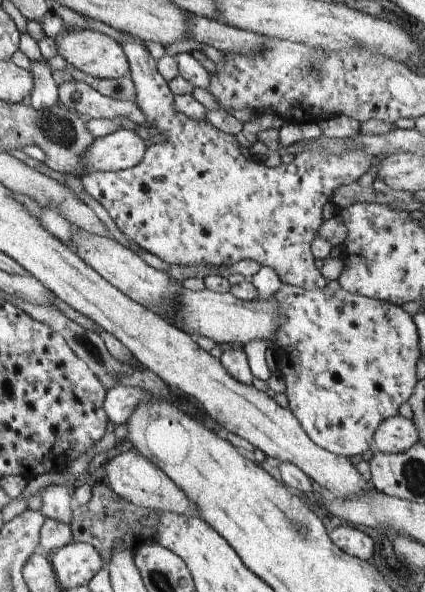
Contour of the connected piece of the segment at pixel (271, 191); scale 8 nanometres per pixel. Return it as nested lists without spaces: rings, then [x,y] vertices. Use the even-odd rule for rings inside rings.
[[[121,32],[123,40],[121,47],[124,50],[125,56],[129,61],[130,66],[130,79],[135,85],[136,95],[135,97],[138,108],[146,117],[146,123],[152,132],[159,133],[165,137],[165,142],[158,147],[147,148],[143,160],[134,167],[122,170],[122,171],[95,171],[95,173],[85,173],[81,178],[81,185],[83,189],[97,200],[111,216],[111,219],[115,222],[115,226],[125,233],[127,238],[130,238],[138,244],[143,250],[156,255],[164,262],[173,265],[183,265],[183,267],[189,267],[189,265],[210,265],[211,267],[230,266],[239,263],[244,259],[252,259],[258,262],[261,266],[267,266],[272,268],[279,276],[279,280],[283,284],[290,284],[296,287],[303,287],[303,289],[323,289],[325,285],[328,285],[328,279],[323,277],[323,274],[317,267],[315,267],[314,256],[311,252],[311,243],[318,236],[318,231],[321,227],[323,220],[323,206],[331,201],[332,193],[337,187],[357,180],[365,174],[375,162],[375,159],[371,155],[366,155],[365,151],[347,151],[343,155],[331,155],[327,151],[306,151],[299,153],[295,156],[295,159],[289,165],[281,163],[277,167],[268,167],[262,160],[246,159],[238,149],[238,142],[234,135],[225,134],[219,132],[210,122],[207,120],[193,121],[193,119],[187,118],[183,113],[177,113],[175,111],[175,105],[173,105],[174,94],[169,90],[168,82],[163,79],[156,67],[156,62],[150,55],[149,51],[145,47],[143,41],[139,37],[132,35],[128,32]]]

